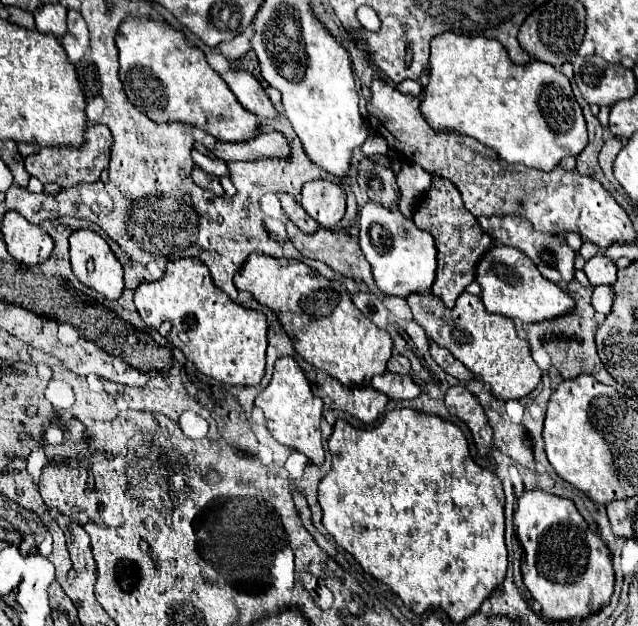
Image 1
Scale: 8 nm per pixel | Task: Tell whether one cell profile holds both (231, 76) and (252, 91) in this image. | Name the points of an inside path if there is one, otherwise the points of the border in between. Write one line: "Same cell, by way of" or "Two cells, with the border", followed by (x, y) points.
Same cell, by way of (241, 83)

